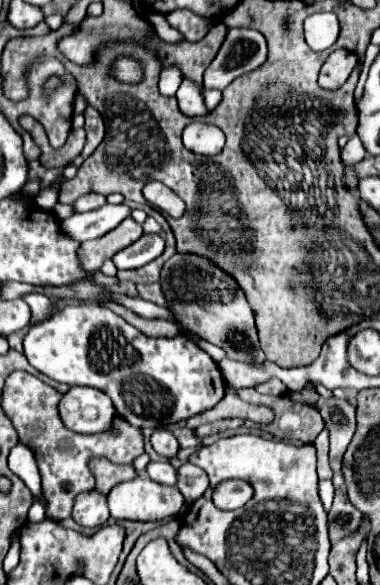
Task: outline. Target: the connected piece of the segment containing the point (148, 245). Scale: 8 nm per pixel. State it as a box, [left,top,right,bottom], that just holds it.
[112,234,164,270]

